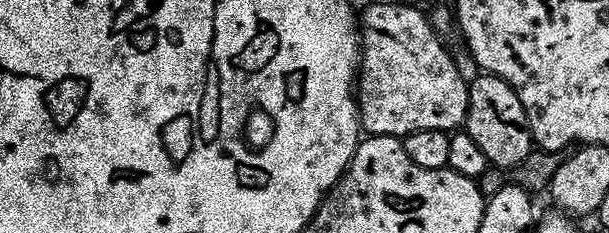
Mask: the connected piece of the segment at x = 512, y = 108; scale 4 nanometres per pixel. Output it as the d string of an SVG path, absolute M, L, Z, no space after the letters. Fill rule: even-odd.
M486 73L470 84L471 104L467 110L465 134L485 153L488 164L495 169L514 169L529 157L533 150L533 137L527 114L521 105L518 92L496 75ZM508 167L508 168L507 168Z

